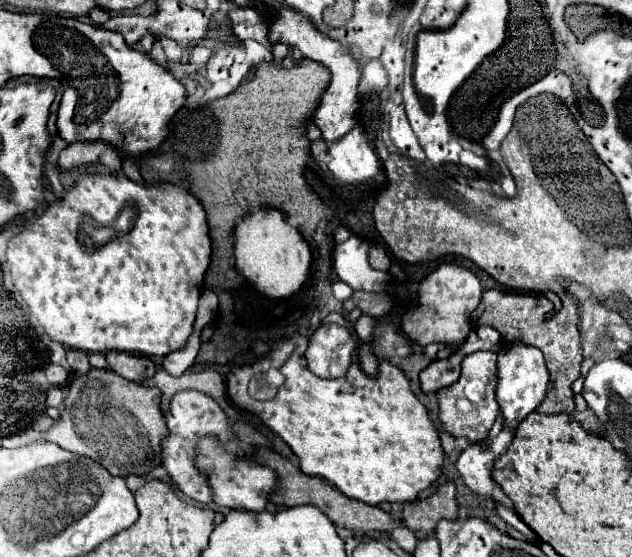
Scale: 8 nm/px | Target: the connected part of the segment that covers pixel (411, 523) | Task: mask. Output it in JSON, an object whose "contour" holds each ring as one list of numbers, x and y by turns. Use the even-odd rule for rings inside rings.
{"contour":[[450,479,438,485,436,493,428,499,416,499,412,503,404,503,402,507,402,523,414,531,418,539,424,539,434,533,434,527,440,519,456,517,456,489]]}

